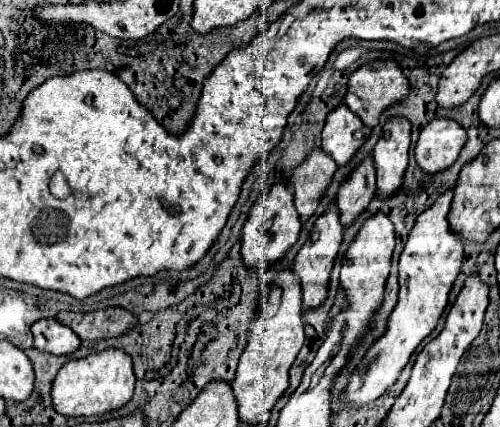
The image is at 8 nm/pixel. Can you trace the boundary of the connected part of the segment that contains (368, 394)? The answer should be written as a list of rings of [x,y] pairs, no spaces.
[[[452,190],[436,198],[436,204],[426,208],[414,222],[406,246],[398,260],[398,304],[392,310],[386,332],[370,346],[366,356],[360,360],[358,368],[350,374],[348,386],[342,392],[342,410],[344,408],[362,408],[376,402],[400,376],[402,368],[408,364],[416,346],[436,328],[446,304],[448,292],[460,272],[464,244],[462,236],[452,232],[448,216],[452,204]]]

